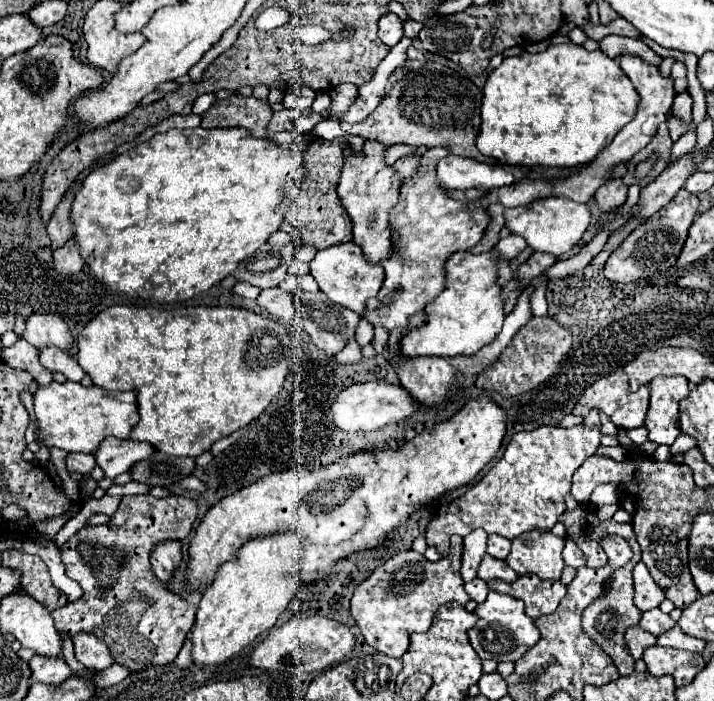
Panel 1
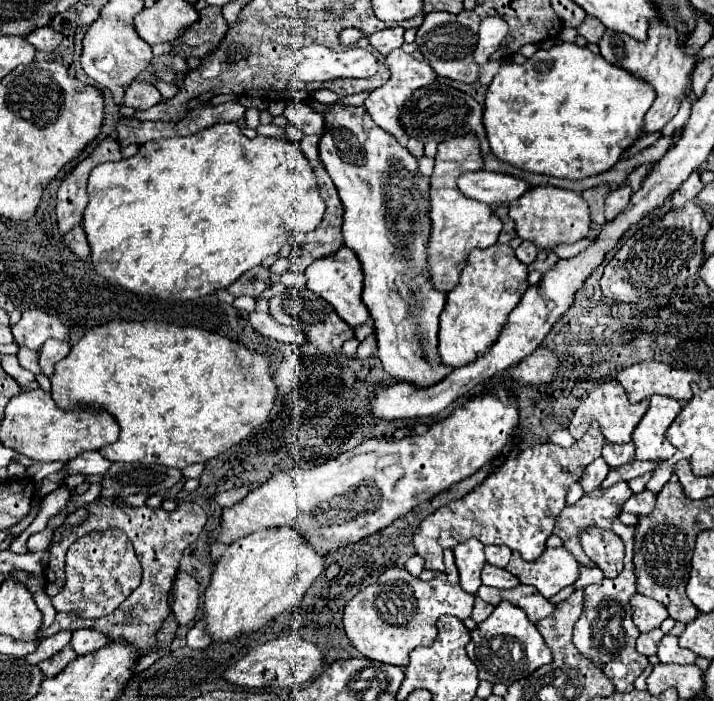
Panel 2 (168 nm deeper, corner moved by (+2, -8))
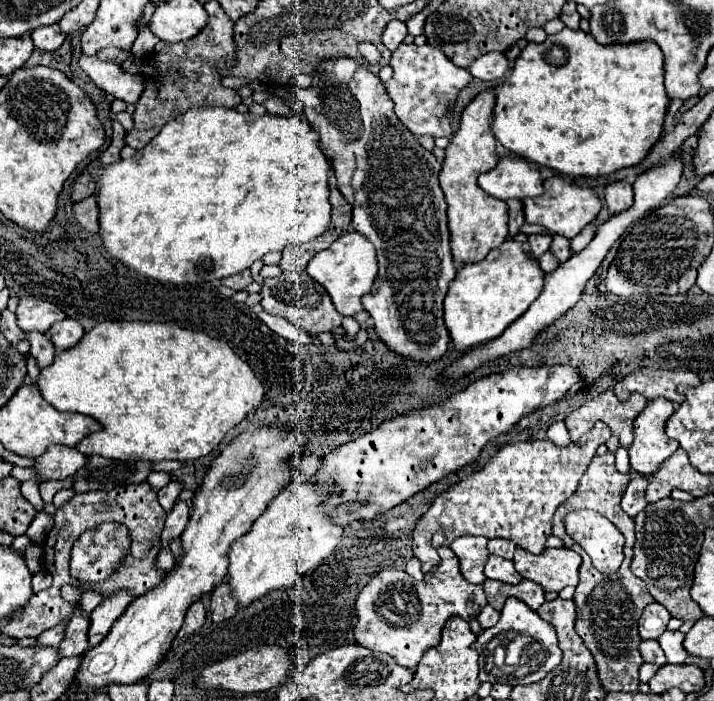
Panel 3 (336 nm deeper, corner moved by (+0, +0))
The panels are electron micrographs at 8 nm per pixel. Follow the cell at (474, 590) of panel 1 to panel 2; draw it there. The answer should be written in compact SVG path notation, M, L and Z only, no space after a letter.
M476 596L476 600L474 600L474 612L472 612L474 622L476 622L476 624L480 624L482 620L486 620L486 618L490 616L490 612L492 612L492 610L494 610L494 606L492 606L492 604L488 604L488 602L480 600L480 596Z

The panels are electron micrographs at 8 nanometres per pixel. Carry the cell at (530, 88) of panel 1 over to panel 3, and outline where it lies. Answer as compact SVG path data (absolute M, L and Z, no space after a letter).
M564 28L542 44L528 44L514 70L496 90L494 136L512 154L552 168L566 176L608 176L642 162L642 156L662 136L670 98L664 90L664 56L652 40L602 46L592 34Z

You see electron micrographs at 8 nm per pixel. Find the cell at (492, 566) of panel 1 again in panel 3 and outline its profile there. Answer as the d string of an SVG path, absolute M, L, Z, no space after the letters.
M494 554L486 562L484 574L490 580L498 580L498 582L504 582L504 584L518 584L522 580L522 576L516 572L512 560L506 560L506 558L500 558L500 556L494 556Z

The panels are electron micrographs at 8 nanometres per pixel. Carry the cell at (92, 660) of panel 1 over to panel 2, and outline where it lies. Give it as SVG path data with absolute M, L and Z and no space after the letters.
M76 630L70 640L70 646L72 646L72 650L78 652L78 656L96 652L98 648L102 648L106 644L108 644L108 638L96 630Z

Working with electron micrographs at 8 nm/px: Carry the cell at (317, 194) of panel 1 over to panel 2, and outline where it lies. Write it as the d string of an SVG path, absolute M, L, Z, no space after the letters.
M320 164L314 168L314 176L318 180L320 196L326 200L326 214L320 226L312 232L298 232L292 236L292 254L290 254L290 270L306 272L306 268L328 254L340 250L342 244L342 202L338 198L336 186L330 182L326 168Z

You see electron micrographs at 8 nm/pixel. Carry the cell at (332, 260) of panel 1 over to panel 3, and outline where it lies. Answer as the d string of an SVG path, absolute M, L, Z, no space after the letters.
M346 232L342 234L336 242L332 242L332 246L324 252L318 252L310 264L308 264L308 274L320 282L326 292L332 298L334 308L342 314L342 316L354 316L356 312L362 310L362 302L360 298L370 292L370 288L374 286L374 280L378 276L378 262L376 262L376 252L372 242L368 242L360 232Z

